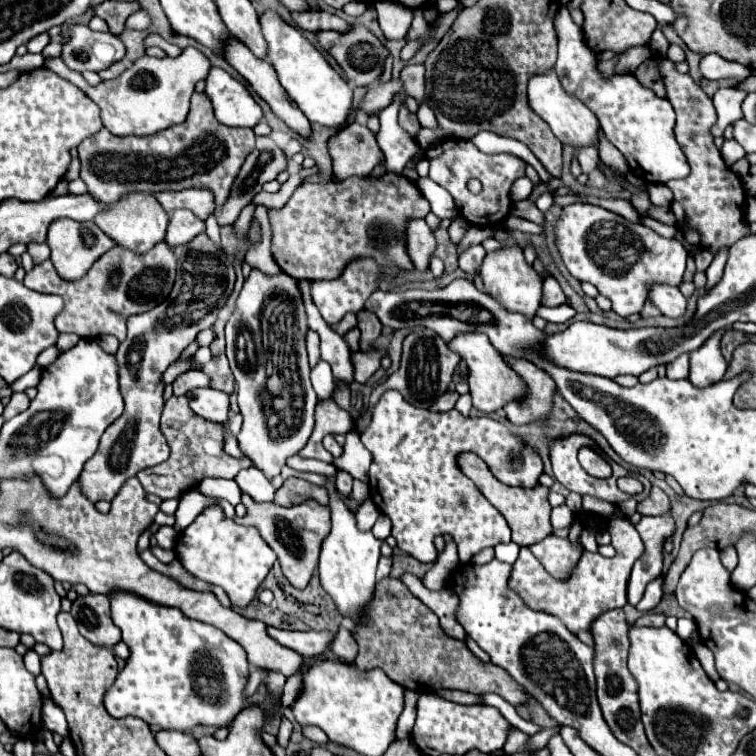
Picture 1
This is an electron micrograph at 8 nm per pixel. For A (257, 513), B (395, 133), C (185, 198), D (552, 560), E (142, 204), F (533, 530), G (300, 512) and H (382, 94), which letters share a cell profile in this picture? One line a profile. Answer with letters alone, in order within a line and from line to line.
A G
B
C
D
E
F
H

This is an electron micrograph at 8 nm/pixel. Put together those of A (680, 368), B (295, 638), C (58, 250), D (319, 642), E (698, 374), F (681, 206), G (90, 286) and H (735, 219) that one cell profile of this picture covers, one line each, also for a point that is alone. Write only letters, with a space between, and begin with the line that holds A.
A
B D
C
E
F H
G

